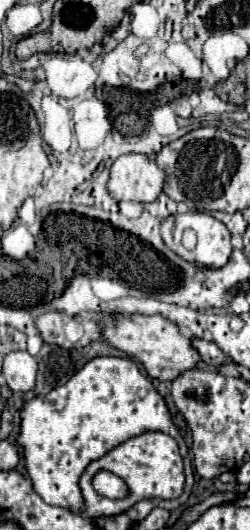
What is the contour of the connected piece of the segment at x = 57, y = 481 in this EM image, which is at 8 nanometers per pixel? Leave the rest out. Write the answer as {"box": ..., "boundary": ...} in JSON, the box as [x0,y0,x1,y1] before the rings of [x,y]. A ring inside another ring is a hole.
{"box":[17,356,181,512],"boundary":[[[99,356],[89,360],[67,384],[53,388],[47,396],[35,396],[33,400],[25,402],[21,408],[21,432],[17,442],[23,448],[25,470],[33,482],[35,492],[47,502],[61,508],[69,508],[71,512],[81,512],[75,508],[83,504],[79,478],[89,462],[99,460],[109,450],[119,446],[121,442],[149,432],[165,432],[175,440],[181,440],[177,426],[171,420],[171,412],[167,408],[165,398],[155,390],[155,386],[141,374],[139,366],[131,358],[117,358],[117,356]]]}

